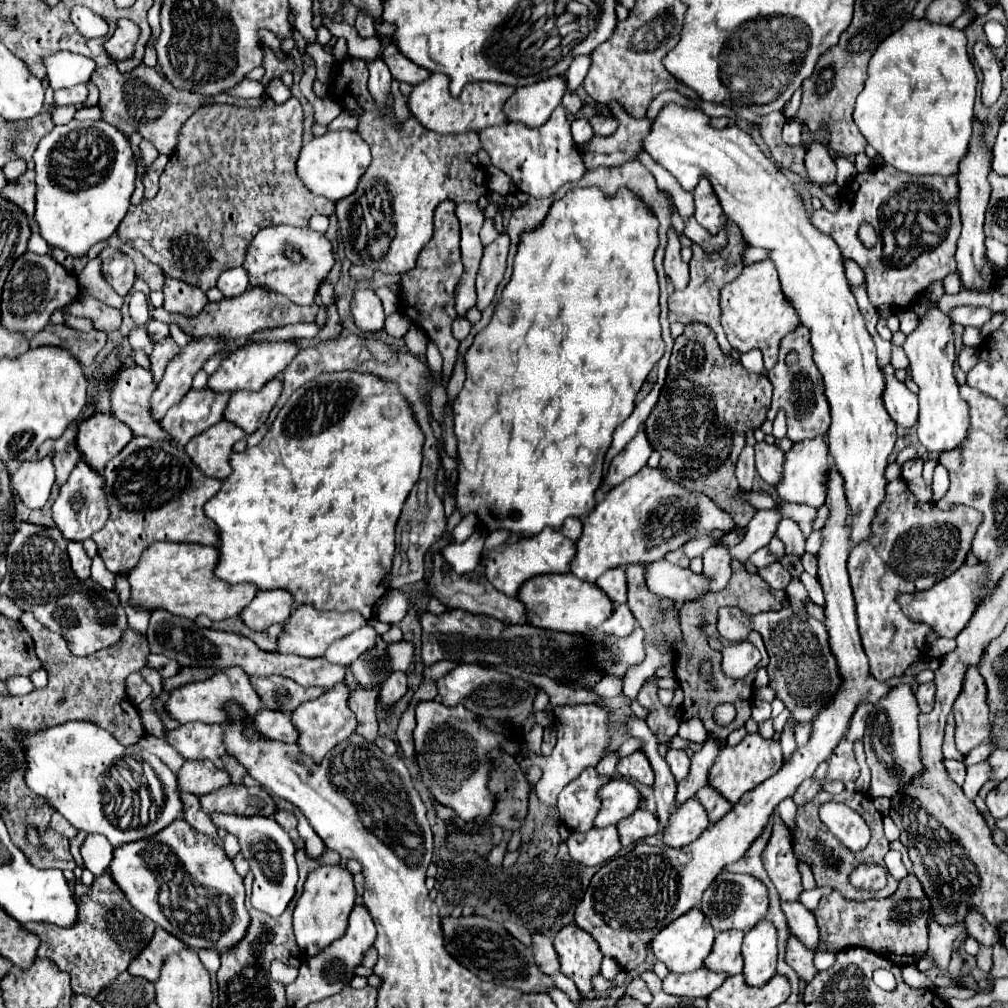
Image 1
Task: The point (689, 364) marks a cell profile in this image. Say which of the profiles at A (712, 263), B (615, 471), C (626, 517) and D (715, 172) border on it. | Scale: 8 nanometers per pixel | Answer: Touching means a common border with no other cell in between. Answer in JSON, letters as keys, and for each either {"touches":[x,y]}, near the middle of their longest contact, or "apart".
{"A":{"touches":[713,332]},"B":{"touches":[648,438]},"C":{"touches":[701,492]},"D":"apart"}

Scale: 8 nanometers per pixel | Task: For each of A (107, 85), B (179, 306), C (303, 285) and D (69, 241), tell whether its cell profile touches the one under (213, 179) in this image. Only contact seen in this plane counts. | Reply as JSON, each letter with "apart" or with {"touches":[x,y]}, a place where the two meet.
{"A":{"touches":[181,127]},"B":{"touches":[185,282]},"C":{"touches":[264,228]},"D":{"touches":[122,218]}}

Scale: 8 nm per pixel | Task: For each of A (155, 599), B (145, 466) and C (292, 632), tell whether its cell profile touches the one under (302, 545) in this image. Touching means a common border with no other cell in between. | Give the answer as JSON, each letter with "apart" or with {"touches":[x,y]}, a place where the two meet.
{"A":{"touches":[227,581]},"B":{"touches":[208,516]},"C":{"touches":[333,609]}}

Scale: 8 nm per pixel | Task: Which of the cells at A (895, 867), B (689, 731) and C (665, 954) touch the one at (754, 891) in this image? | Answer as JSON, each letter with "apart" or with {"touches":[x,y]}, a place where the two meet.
{"A":"apart","B":"apart","C":{"touches":[706,920]}}

